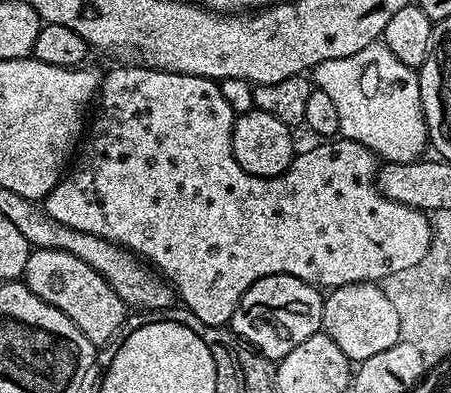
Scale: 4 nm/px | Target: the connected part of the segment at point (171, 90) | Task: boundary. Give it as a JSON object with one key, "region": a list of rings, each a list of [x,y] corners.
{"region":[[[144,65],[121,66],[125,67],[117,67],[114,71],[104,72],[99,88],[99,98],[95,103],[97,116],[94,119],[92,116],[87,138],[76,156],[77,164],[75,164],[75,159],[72,166],[62,174],[55,189],[51,189],[51,193],[45,196],[43,206],[47,213],[51,213],[51,217],[55,217],[55,221],[63,221],[63,225],[71,225],[71,229],[83,229],[83,233],[95,233],[95,237],[103,237],[112,243],[119,243],[132,251],[134,255],[144,259],[158,275],[169,281],[176,298],[180,302],[182,299],[185,302],[182,304],[207,325],[226,326],[235,313],[243,293],[247,293],[247,289],[251,289],[251,285],[255,285],[255,281],[263,277],[290,275],[299,277],[305,283],[312,283],[318,289],[332,289],[352,283],[377,283],[391,273],[418,264],[423,257],[427,256],[432,241],[430,216],[426,212],[418,211],[416,207],[408,207],[399,201],[391,201],[377,188],[379,159],[369,148],[344,137],[333,137],[328,141],[318,142],[321,143],[318,147],[313,147],[302,155],[301,152],[294,154],[291,165],[282,175],[264,179],[247,173],[241,168],[239,161],[235,161],[233,152],[235,116],[231,105],[227,105],[223,97],[220,82],[204,79],[198,75],[159,71],[155,67]]]}

